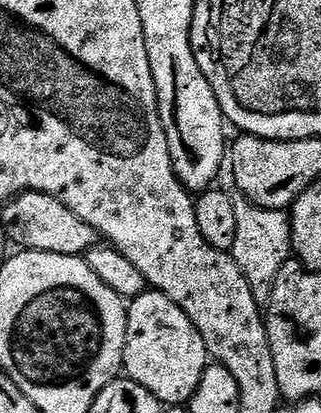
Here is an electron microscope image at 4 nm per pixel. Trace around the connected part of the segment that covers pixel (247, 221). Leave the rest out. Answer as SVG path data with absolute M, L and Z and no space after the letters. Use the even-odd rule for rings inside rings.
M237 191L229 196L236 216L236 237L230 254L248 279L257 305L264 309L269 303L272 283L278 271L292 255L290 216L285 210L255 205Z

